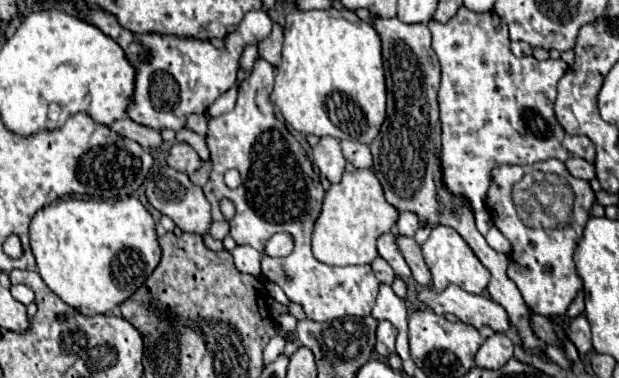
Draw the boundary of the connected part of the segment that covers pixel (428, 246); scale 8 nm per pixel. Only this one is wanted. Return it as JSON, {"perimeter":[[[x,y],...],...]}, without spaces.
{"perimeter":[[[439,224],[431,230],[429,238],[423,242],[423,256],[431,268],[435,288],[445,288],[447,284],[459,284],[465,292],[481,294],[489,284],[491,274],[487,272],[487,268],[479,262],[479,258],[473,254],[467,242],[449,226]]]}

